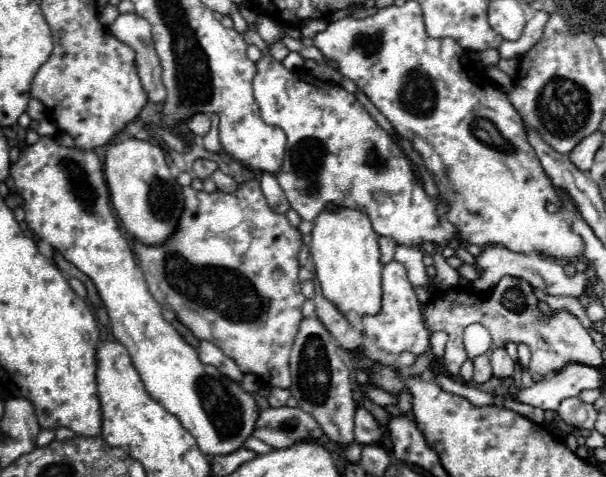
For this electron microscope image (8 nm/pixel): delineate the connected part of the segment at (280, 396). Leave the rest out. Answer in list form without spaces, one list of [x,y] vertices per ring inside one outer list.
[[[274,387],[272,393],[270,393],[270,397],[268,397],[268,403],[270,403],[272,407],[282,407],[282,405],[286,405],[288,397],[290,397],[290,391],[288,391],[288,389]]]

